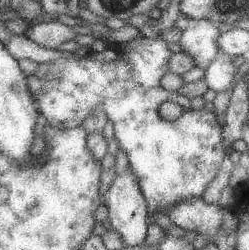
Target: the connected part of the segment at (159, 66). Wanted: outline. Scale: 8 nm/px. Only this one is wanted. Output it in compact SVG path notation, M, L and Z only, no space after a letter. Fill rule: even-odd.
M138 35L135 38L136 41L108 46L102 52L90 51L83 57L74 57L69 52L62 58L38 64L27 86L43 123L56 131L78 127L96 109L106 113L108 123L114 125L118 147L126 153L127 167L144 195L150 222L153 222L156 214L167 214L168 209L182 199L202 198L225 158L222 124L207 109L194 111L188 97L177 91L160 90L160 78L168 72L168 59L173 53L167 41L161 36L150 39ZM166 101L178 103L183 109L175 121L165 121L158 114L158 107Z

